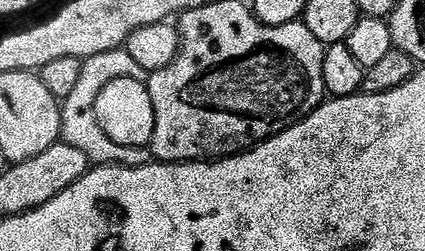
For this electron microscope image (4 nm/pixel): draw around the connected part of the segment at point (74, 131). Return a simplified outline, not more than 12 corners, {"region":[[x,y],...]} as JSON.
{"region":[[124,48],[84,61],[62,101],[60,140],[96,166],[136,168],[147,147],[116,145],[94,106],[114,79],[146,74]]}

